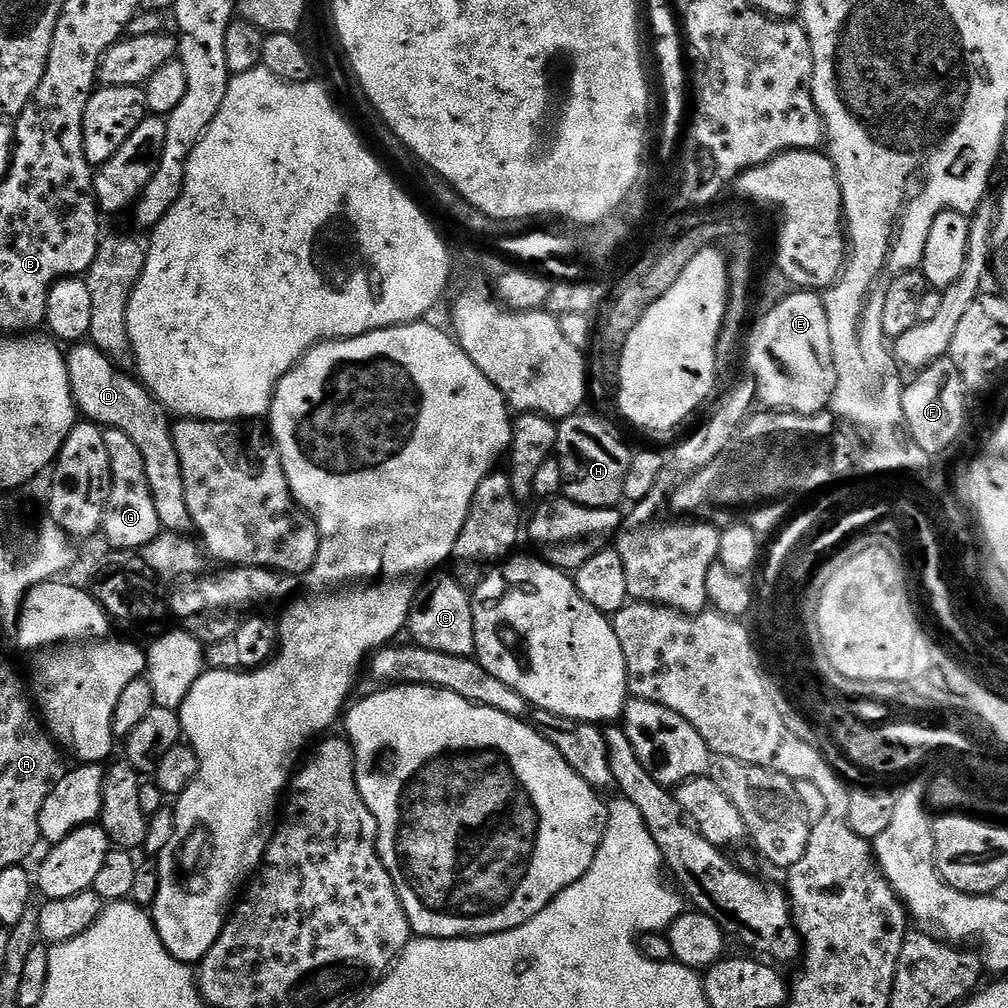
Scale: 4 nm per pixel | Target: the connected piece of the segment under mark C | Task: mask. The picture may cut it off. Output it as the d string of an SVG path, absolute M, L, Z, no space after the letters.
M432 574L421 583L410 606L406 632L415 643L426 650L438 650L455 656L476 655L474 614L469 589L464 589L452 576Z

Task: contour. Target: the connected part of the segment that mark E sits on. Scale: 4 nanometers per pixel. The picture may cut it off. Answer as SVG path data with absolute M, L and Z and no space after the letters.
M793 290L786 298L782 298L782 302L778 302L778 306L774 306L770 311L763 313L756 324L756 329L751 332L746 340L746 348L748 344L748 364L756 371L756 380L754 379L754 387L759 403L765 409L779 410L782 412L797 412L798 414L814 414L815 412L823 412L832 403L832 395L834 394L834 386L836 385L836 367L834 366L834 350L830 346L830 322L826 318L826 310L824 309L823 299L815 291L800 292Z

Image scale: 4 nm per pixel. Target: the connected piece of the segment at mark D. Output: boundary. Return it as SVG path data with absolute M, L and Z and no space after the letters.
M76 342L69 348L72 349L67 349L66 359L77 413L85 421L130 434L142 454L142 462L146 462L146 478L150 482L150 494L154 494L154 510L158 510L161 529L187 533L193 523L184 501L182 466L174 446L169 413L139 379L131 380L126 373L119 372L117 361L95 344Z

